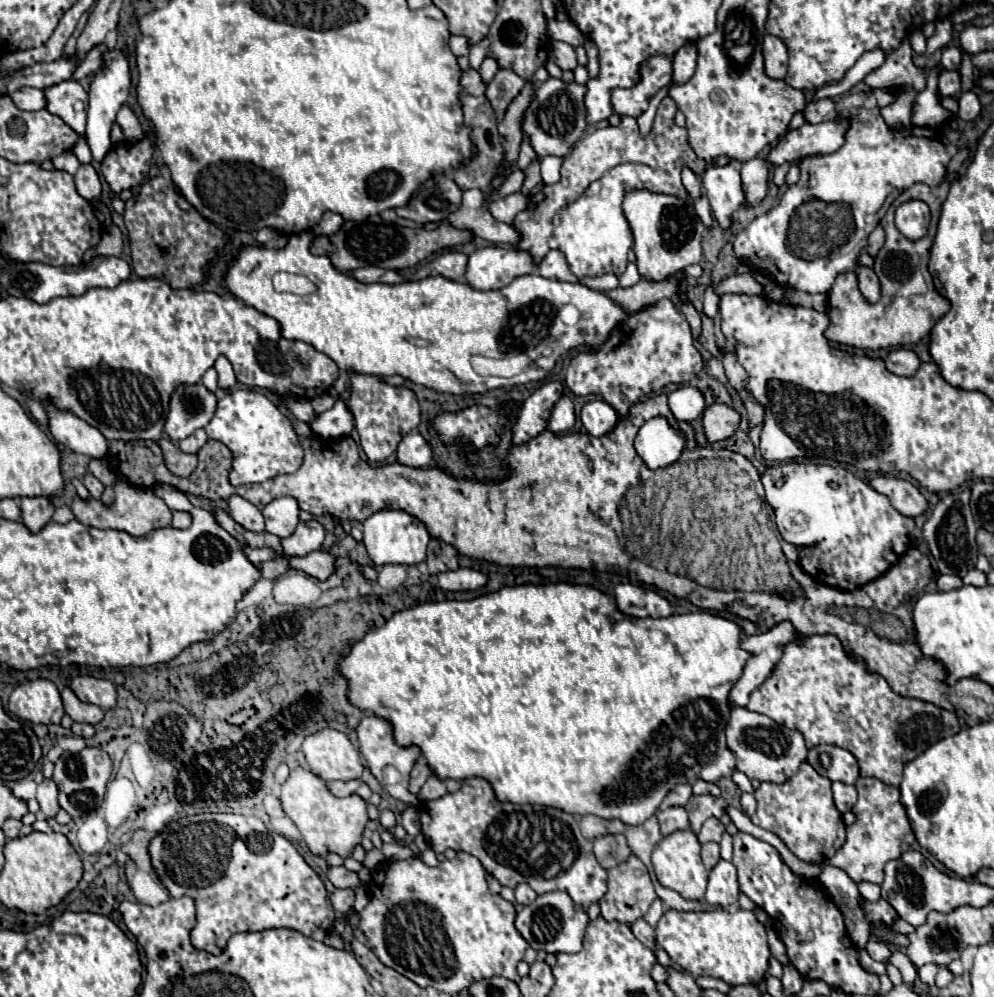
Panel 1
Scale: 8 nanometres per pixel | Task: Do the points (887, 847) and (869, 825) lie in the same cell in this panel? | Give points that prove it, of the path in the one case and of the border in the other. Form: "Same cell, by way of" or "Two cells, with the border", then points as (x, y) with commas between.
Same cell, by way of (876, 837)

